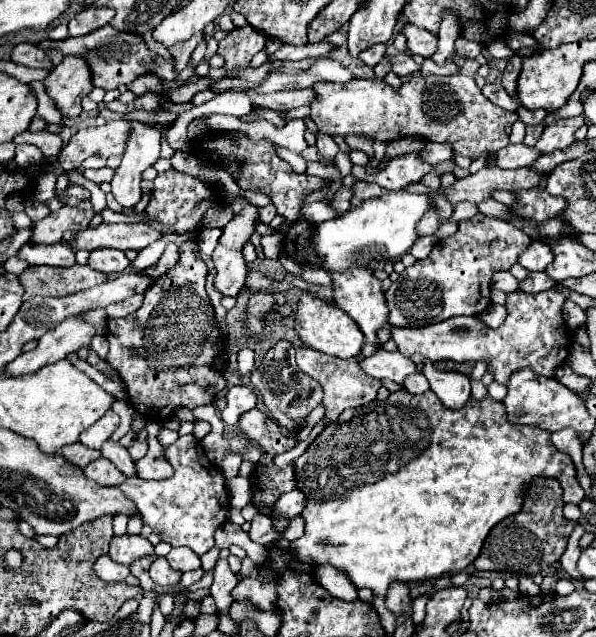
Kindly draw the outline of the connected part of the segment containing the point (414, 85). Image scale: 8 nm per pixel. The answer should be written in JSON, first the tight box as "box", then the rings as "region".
{"box":[311,75,515,157],"region":[[[411,75],[399,91],[391,85],[369,79],[351,83],[315,83],[317,99],[311,103],[311,119],[327,135],[363,135],[373,141],[395,141],[401,137],[421,137],[433,143],[449,143],[453,155],[479,157],[509,145],[505,127],[515,123],[511,111],[487,101],[473,77],[467,75]]]}

